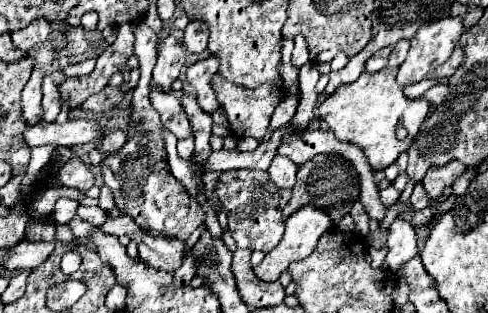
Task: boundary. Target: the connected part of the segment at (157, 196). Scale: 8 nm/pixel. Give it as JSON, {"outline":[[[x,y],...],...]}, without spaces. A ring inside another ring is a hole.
{"outline":[[[137,22],[133,30],[135,30],[135,56],[139,58],[139,64],[141,64],[141,78],[139,78],[137,88],[133,90],[131,112],[135,112],[135,120],[143,124],[143,130],[147,132],[147,136],[145,138],[135,136],[135,128],[131,128],[129,124],[129,136],[127,136],[125,146],[103,158],[101,176],[103,176],[105,186],[111,188],[117,208],[123,214],[135,218],[139,228],[165,236],[165,238],[187,240],[191,232],[205,222],[205,212],[199,206],[199,202],[187,194],[187,188],[181,182],[177,182],[177,178],[171,174],[167,166],[167,150],[165,150],[165,140],[163,140],[165,126],[161,124],[157,110],[149,102],[149,80],[151,80],[151,72],[157,60],[159,38],[145,22]],[[133,192],[141,192],[141,196],[133,198]]]}

